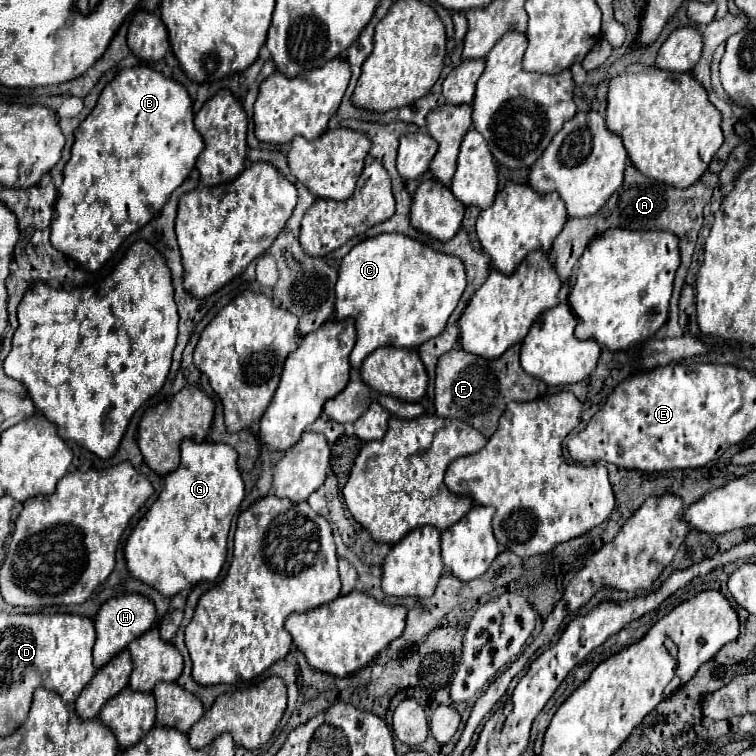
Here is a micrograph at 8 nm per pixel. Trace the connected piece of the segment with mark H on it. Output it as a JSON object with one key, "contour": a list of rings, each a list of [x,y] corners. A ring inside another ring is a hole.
{"contour":[[[122,594],[104,602],[94,618],[94,626],[98,632],[98,638],[94,644],[94,666],[102,668],[104,664],[108,664],[116,654],[126,650],[134,638],[148,632],[154,626],[154,620],[156,620],[154,604],[140,594]]]}

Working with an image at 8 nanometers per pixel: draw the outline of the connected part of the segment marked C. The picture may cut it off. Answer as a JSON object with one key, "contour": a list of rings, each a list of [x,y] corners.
{"contour":[[[380,234],[358,242],[342,260],[340,274],[336,282],[336,304],[334,314],[338,320],[352,318],[356,324],[356,348],[350,354],[352,370],[360,370],[364,358],[382,346],[398,348],[418,348],[426,338],[440,334],[454,312],[462,292],[466,288],[466,272],[458,258],[432,250],[430,246],[400,236],[400,234]]]}

